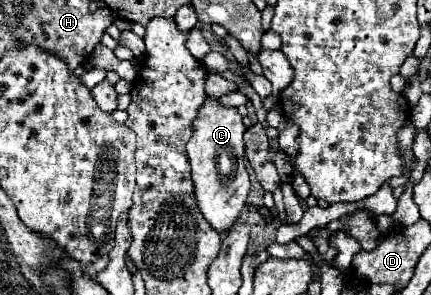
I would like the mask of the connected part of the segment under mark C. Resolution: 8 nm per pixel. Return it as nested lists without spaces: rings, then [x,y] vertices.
[[[206,98],[200,116],[194,120],[194,136],[186,144],[192,166],[194,198],[202,216],[220,234],[226,234],[236,224],[250,192],[250,178],[244,160],[244,132],[246,126],[236,108],[226,108],[218,104],[216,98]]]

